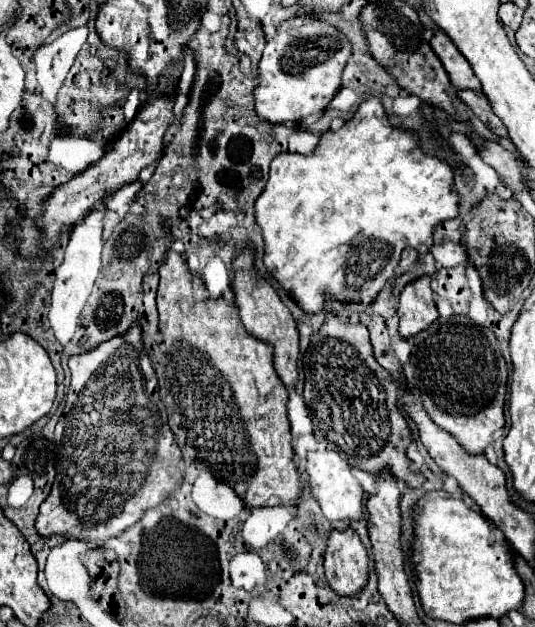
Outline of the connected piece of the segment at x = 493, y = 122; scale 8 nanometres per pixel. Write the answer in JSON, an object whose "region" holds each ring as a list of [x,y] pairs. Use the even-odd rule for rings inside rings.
{"region":[[[459,89],[459,99],[473,111],[473,115],[477,115],[495,135],[507,139],[507,131],[505,125],[501,123],[501,119],[491,111],[491,103],[487,101],[487,97],[483,93],[475,93],[471,89]]]}

